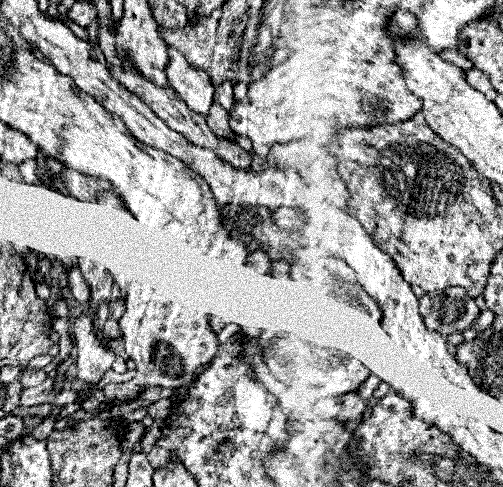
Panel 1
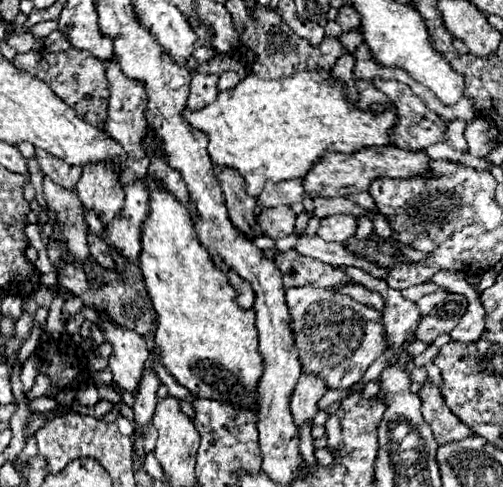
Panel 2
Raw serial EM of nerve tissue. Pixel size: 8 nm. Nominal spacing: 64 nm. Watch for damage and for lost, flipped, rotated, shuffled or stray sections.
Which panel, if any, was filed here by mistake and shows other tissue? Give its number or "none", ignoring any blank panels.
none

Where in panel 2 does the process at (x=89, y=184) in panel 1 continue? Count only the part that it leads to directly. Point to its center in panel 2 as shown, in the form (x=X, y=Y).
(x=61, y=173)

